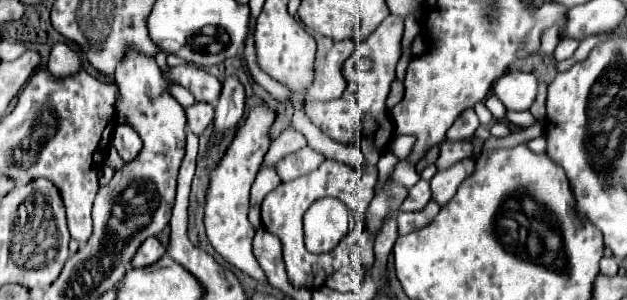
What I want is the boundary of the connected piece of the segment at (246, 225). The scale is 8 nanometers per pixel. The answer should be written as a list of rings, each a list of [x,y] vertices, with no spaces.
[[[253,107],[245,121],[238,125],[234,138],[225,156],[209,175],[209,188],[206,196],[204,224],[208,240],[217,253],[221,253],[231,265],[245,271],[253,279],[265,283],[265,273],[261,271],[255,255],[251,253],[251,243],[255,229],[247,219],[249,211],[249,189],[263,163],[263,157],[271,145],[271,125],[275,123],[275,113],[267,107]]]

